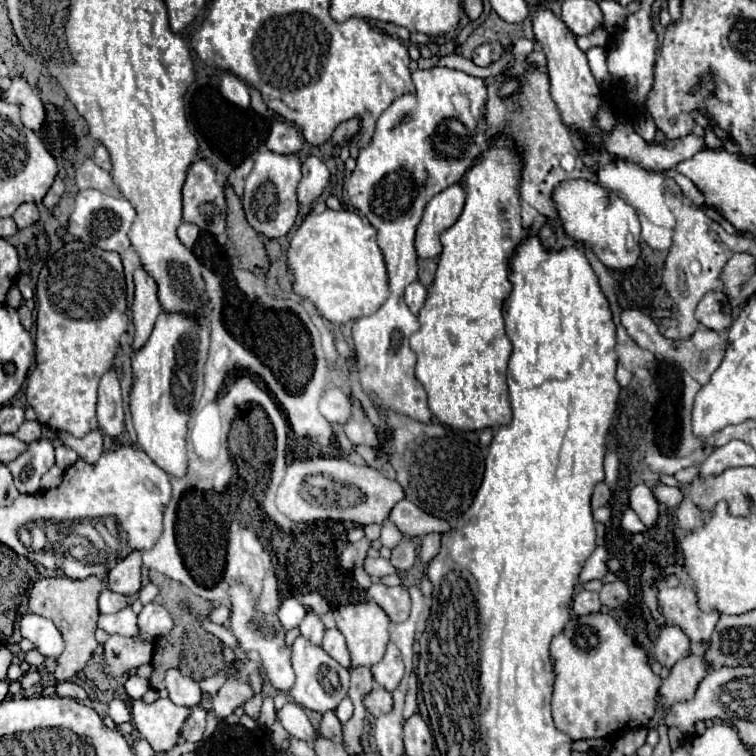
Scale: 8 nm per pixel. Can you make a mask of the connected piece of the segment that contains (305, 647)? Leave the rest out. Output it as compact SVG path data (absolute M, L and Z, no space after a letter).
M297 636L291 646L291 664L297 674L297 680L289 692L291 692L293 700L299 706L303 706L305 710L313 710L313 712L323 714L327 710L335 710L337 704L347 696L349 670L341 668L341 664L337 664L323 648L313 646L303 636Z

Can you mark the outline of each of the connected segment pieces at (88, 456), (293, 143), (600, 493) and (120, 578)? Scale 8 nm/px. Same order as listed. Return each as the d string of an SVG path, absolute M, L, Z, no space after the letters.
M93 430L93 432L89 432L83 438L73 438L67 432L59 432L59 440L65 446L73 448L77 452L77 456L81 460L85 460L87 464L97 462L97 458L103 454L103 434L99 430Z
M277 120L269 132L269 138L265 142L265 146L273 152L281 152L281 154L289 154L289 152L299 152L301 150L301 138L299 132L283 120Z
M599 482L599 484L595 486L593 498L591 498L593 510L599 508L599 506L607 506L607 504L609 504L609 498L611 498L611 488L609 488L605 482Z
M133 550L109 570L109 588L113 592L133 596L141 588L141 552Z

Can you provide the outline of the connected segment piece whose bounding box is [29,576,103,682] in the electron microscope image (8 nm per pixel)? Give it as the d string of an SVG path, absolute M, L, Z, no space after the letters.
M59 576L41 578L31 588L29 608L35 614L53 620L65 638L65 650L57 658L57 668L55 668L55 678L59 682L73 680L73 676L77 676L85 668L85 664L93 656L93 650L99 646L95 638L95 628L97 628L97 616L99 616L97 598L101 590L103 590L103 582L97 576L89 576L85 580L69 580Z

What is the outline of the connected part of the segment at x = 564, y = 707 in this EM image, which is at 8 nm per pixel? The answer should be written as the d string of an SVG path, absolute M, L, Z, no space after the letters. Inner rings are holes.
M595 612L571 618L565 630L551 642L551 662L555 668L553 720L555 726L569 738L617 738L651 722L655 712L655 694L661 686L661 678L655 676L649 668L645 648L633 636L629 636L613 616Z

